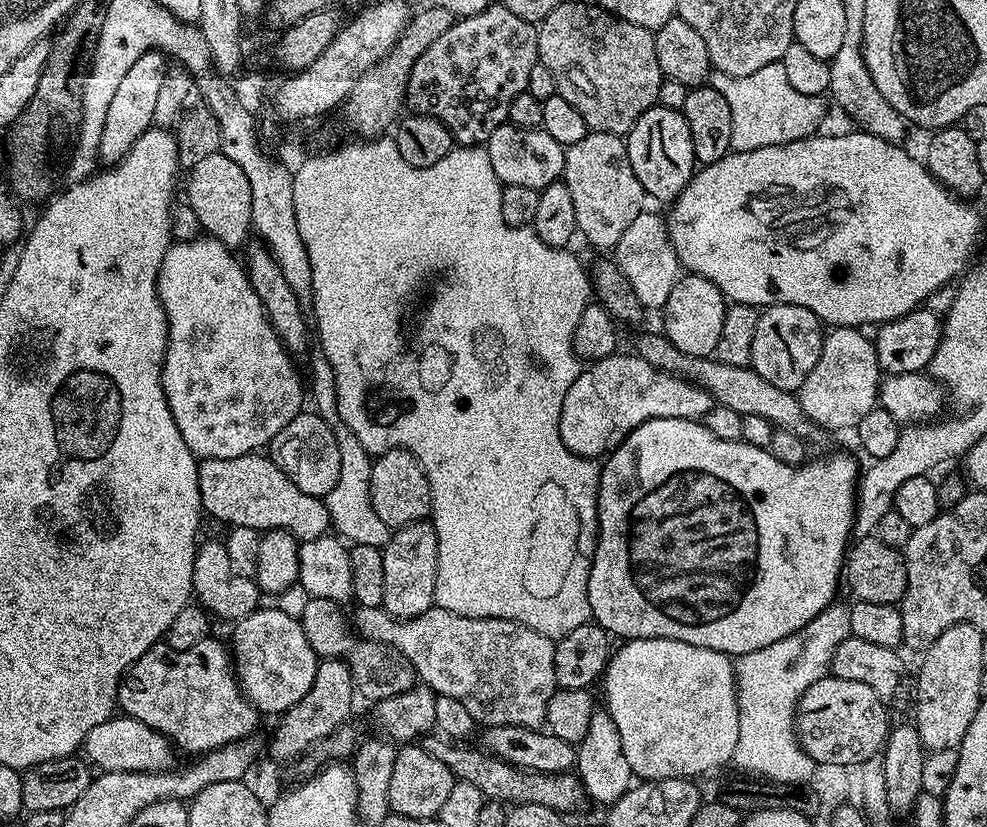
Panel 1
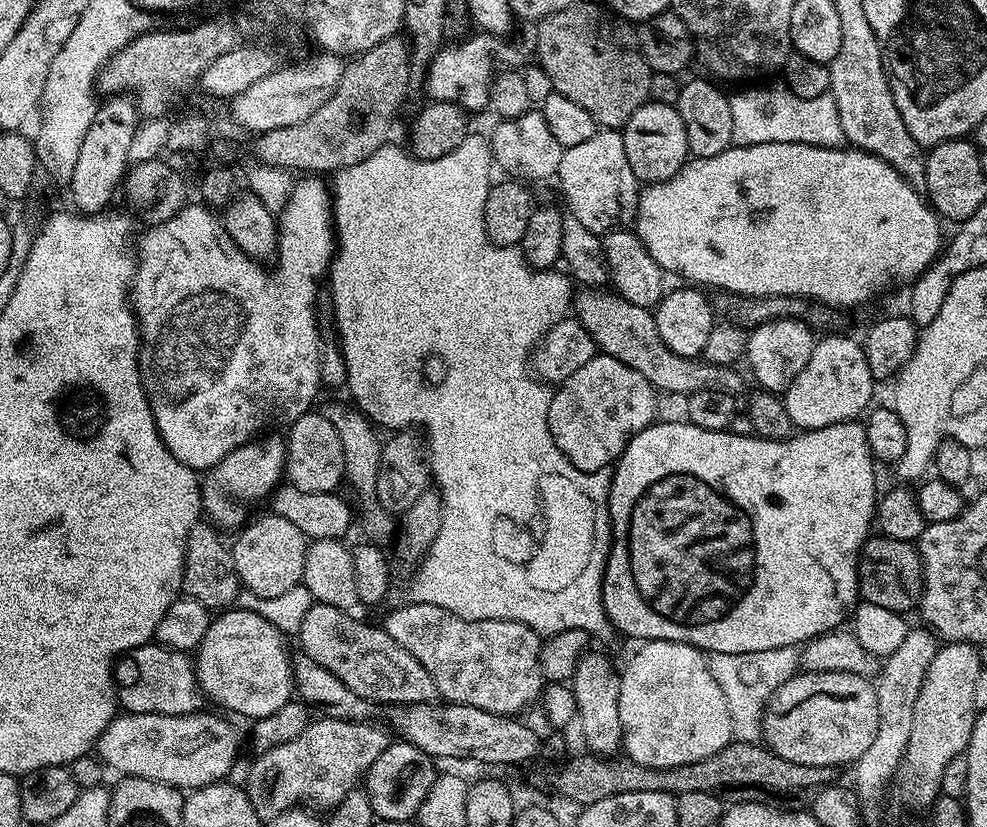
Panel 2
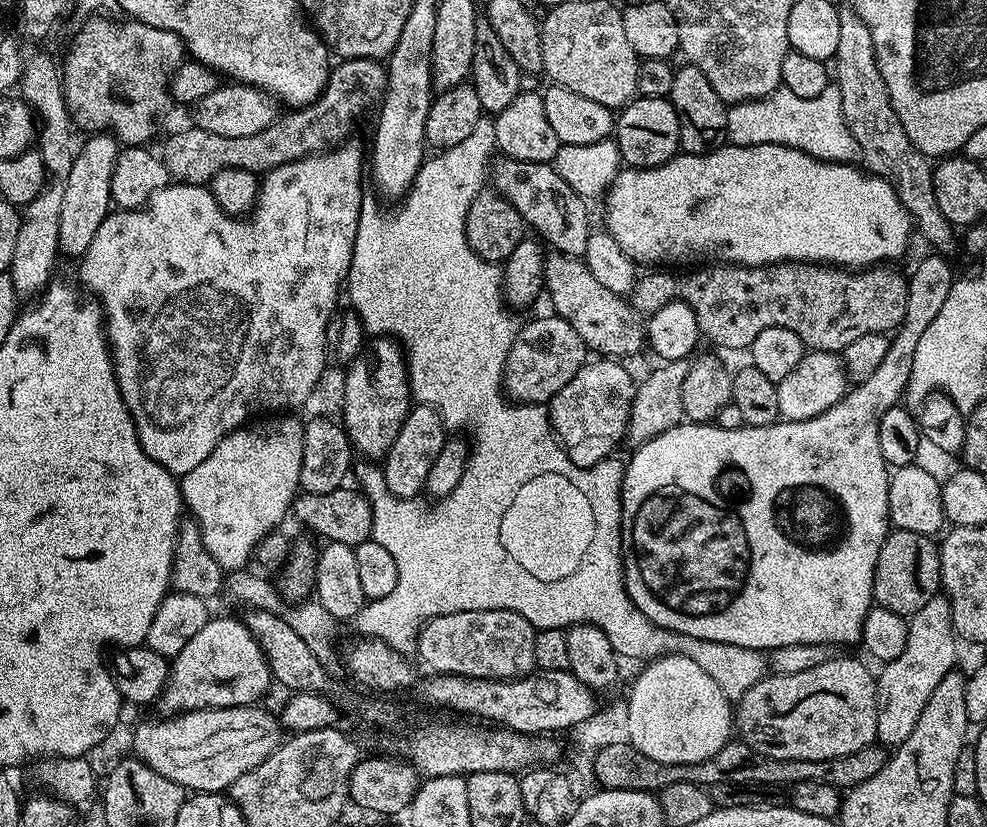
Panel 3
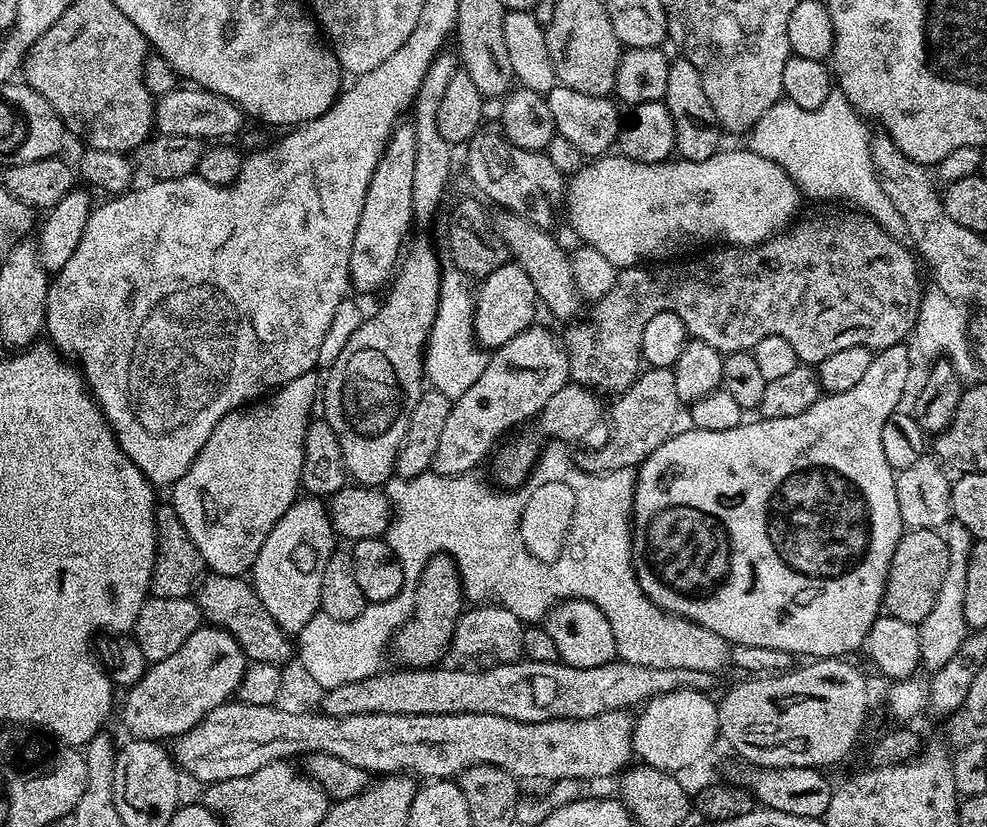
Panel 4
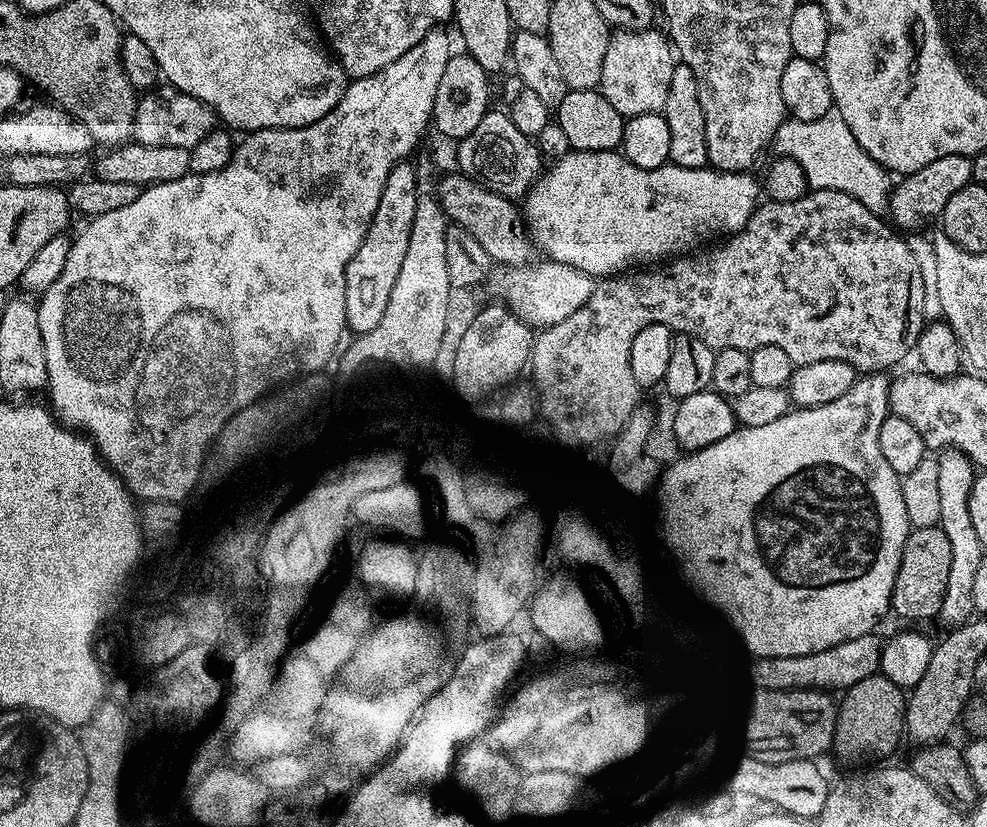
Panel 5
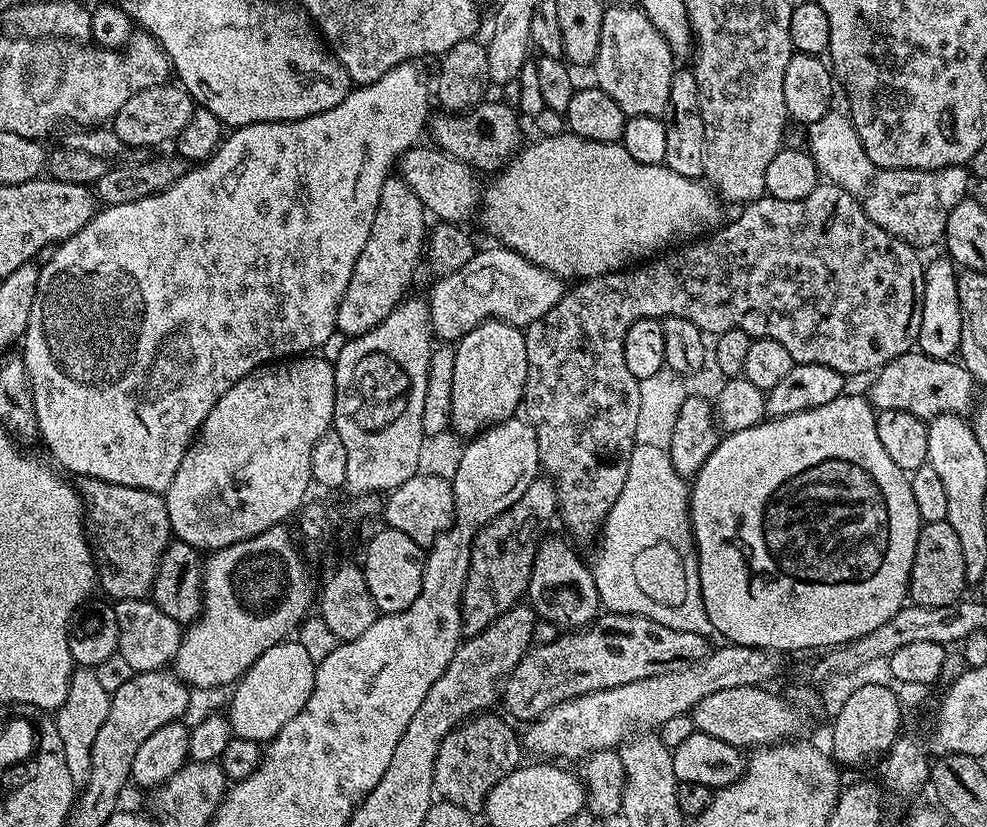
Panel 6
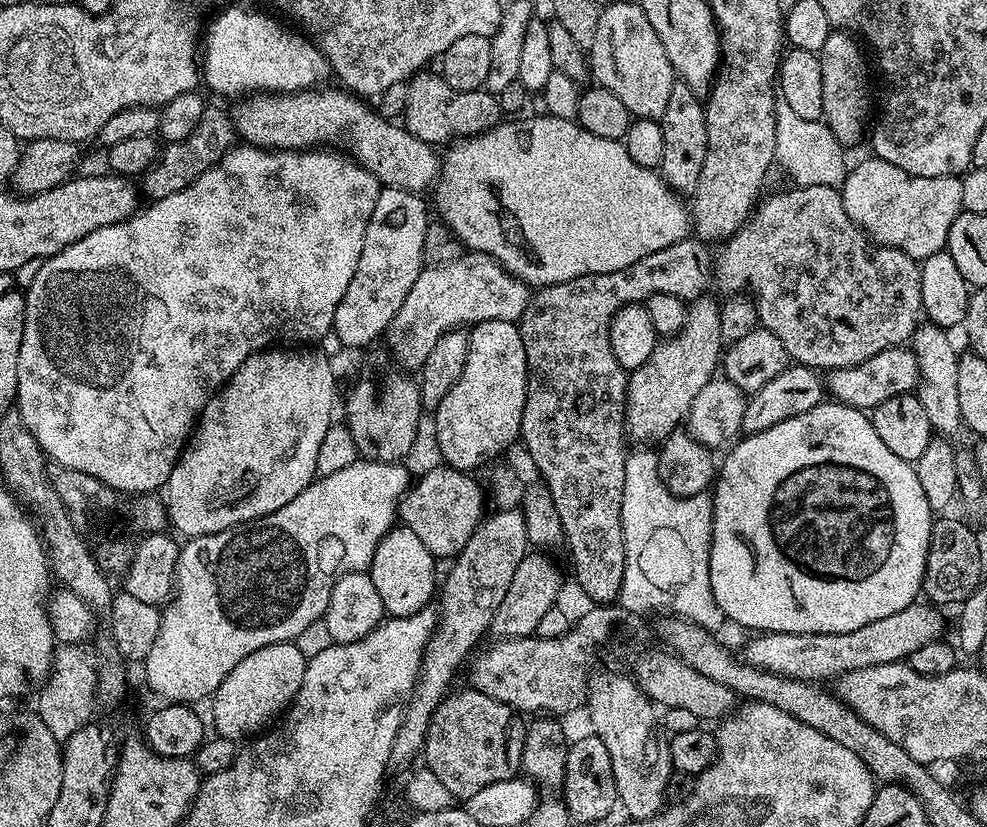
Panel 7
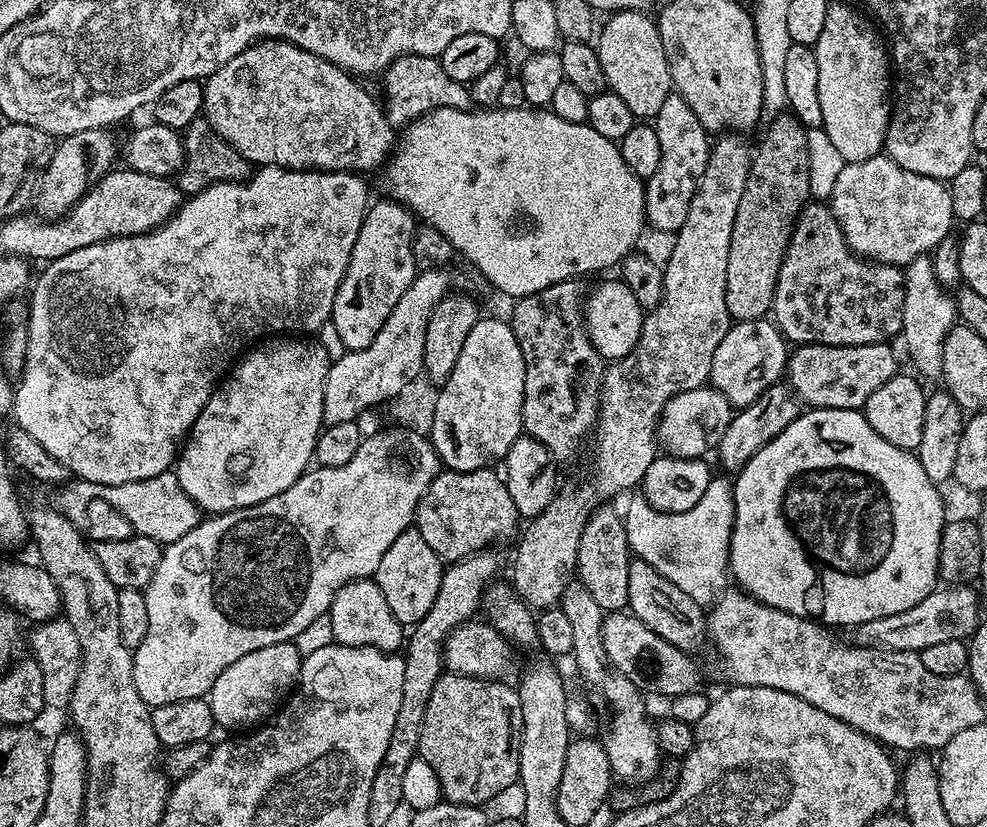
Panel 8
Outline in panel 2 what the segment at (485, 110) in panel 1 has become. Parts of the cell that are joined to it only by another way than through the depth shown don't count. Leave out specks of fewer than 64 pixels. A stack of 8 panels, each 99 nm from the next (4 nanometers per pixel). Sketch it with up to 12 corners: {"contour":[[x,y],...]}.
{"contour":[[477,31],[445,43],[422,81],[427,99],[473,114],[489,107],[498,70],[524,52]]}

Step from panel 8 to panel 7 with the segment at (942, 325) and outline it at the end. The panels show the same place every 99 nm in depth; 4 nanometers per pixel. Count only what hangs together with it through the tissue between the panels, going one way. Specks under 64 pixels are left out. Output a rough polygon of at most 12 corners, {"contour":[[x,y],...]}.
{"contour":[[924,322],[910,341],[918,395],[933,433],[964,428],[960,356],[947,331]]}

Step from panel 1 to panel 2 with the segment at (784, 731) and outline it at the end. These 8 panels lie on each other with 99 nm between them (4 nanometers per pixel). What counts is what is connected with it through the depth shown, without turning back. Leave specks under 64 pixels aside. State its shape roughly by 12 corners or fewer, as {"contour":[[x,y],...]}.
{"contour":[[795,647],[709,652],[733,741],[755,744],[764,707],[797,675]]}

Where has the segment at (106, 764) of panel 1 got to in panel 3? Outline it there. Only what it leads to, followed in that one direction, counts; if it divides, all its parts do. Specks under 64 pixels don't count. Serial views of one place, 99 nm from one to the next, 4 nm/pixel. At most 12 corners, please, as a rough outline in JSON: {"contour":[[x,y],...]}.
{"contour":[[260,707],[148,720],[135,759],[189,793],[223,793],[282,743]]}

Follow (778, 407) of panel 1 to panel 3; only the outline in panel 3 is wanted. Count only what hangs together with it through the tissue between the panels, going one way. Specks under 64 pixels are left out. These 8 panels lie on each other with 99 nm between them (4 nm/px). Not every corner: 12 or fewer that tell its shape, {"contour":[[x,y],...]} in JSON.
{"contour":[[583,259],[544,261],[551,311],[604,358],[645,351],[646,328]]}

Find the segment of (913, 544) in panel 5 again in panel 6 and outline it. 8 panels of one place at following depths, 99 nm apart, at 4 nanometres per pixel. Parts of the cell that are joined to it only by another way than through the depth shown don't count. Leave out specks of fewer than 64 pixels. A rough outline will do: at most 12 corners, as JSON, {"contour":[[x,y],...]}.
{"contour":[[921,523],[908,595],[950,606],[969,587],[958,533]]}

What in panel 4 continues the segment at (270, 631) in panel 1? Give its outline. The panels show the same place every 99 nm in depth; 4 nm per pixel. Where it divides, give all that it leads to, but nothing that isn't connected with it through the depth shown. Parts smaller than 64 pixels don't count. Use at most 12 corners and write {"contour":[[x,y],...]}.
{"contour":[[202,626],[127,689],[132,734],[186,734],[239,693],[249,663]]}

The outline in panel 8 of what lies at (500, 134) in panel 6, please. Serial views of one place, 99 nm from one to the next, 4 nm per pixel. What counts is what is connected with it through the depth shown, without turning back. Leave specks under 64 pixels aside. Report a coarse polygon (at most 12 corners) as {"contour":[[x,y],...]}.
{"contour":[[400,56],[382,73],[388,121],[473,107],[435,56]]}

